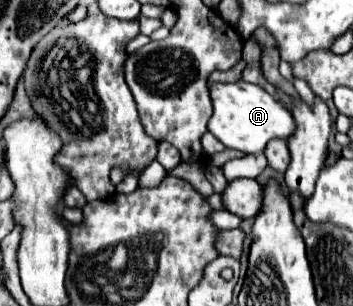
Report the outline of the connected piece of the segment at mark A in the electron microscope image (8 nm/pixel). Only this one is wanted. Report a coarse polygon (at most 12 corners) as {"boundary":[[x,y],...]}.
{"boundary":[[260,85],[210,87],[208,131],[228,149],[288,141],[292,113]]}

